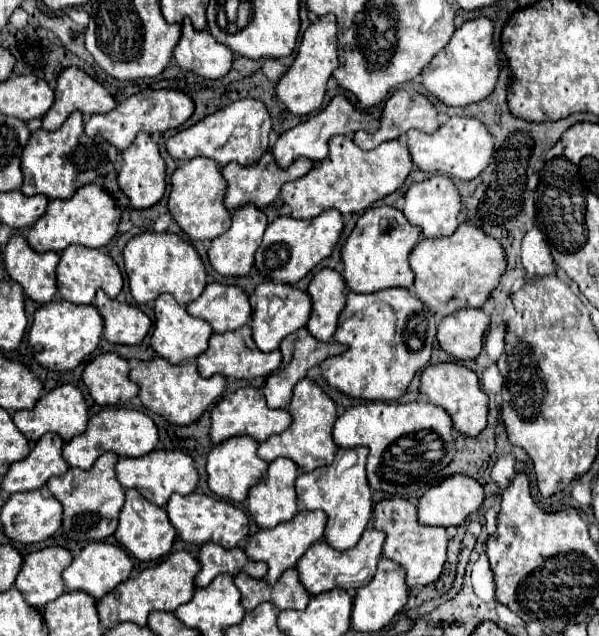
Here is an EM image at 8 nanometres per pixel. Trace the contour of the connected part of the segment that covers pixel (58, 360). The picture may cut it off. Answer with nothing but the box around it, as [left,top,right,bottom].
[28,301,102,371]

